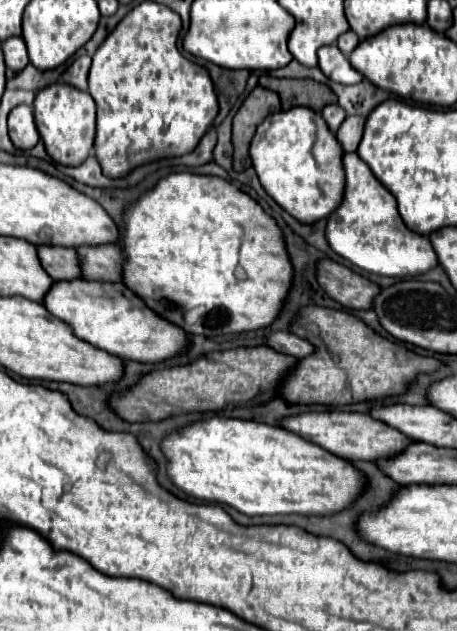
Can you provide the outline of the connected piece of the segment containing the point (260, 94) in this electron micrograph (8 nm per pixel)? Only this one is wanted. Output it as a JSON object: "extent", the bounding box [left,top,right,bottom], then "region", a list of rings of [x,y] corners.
{"extent":[232,85,280,171],"region":[[[260,85],[244,99],[242,107],[238,109],[232,121],[232,147],[234,147],[232,167],[234,171],[244,171],[250,167],[250,157],[248,157],[250,139],[256,127],[264,121],[264,117],[276,111],[280,111],[278,95]]]}

